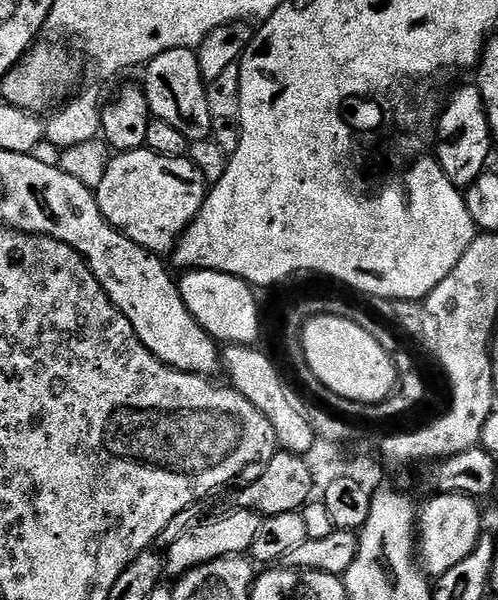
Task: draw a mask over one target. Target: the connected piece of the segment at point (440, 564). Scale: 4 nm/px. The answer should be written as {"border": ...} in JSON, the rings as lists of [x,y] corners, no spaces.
{"border":[[[436,494],[418,514],[418,530],[422,535],[422,569],[429,576],[450,572],[454,564],[466,560],[480,539],[480,510],[477,499],[465,494]]]}

